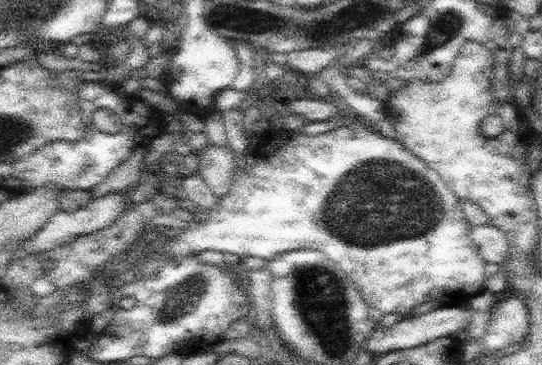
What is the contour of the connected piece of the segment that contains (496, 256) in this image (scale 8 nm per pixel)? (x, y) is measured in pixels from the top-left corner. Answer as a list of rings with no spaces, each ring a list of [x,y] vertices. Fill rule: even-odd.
[[[493,224],[471,229],[472,241],[488,263],[505,264],[509,254],[507,233]]]

